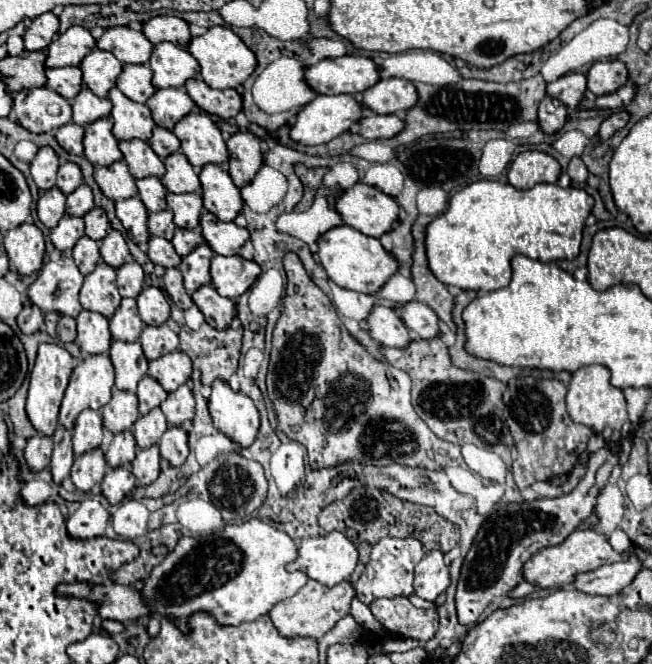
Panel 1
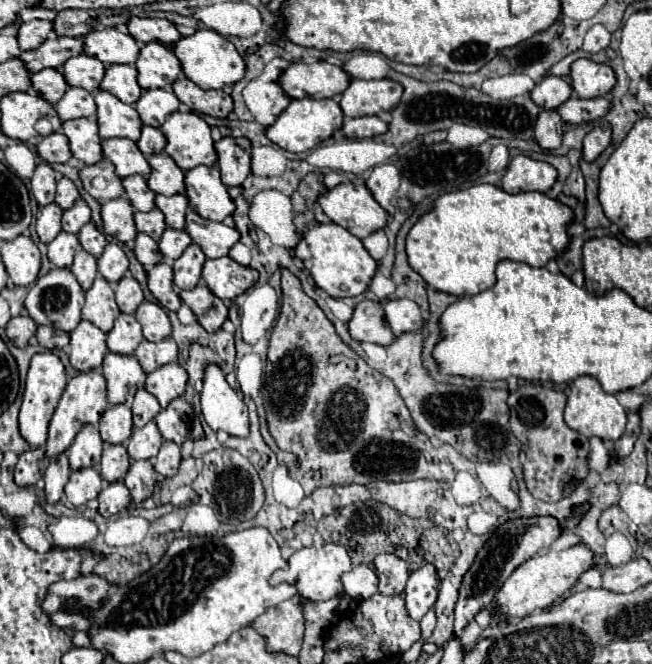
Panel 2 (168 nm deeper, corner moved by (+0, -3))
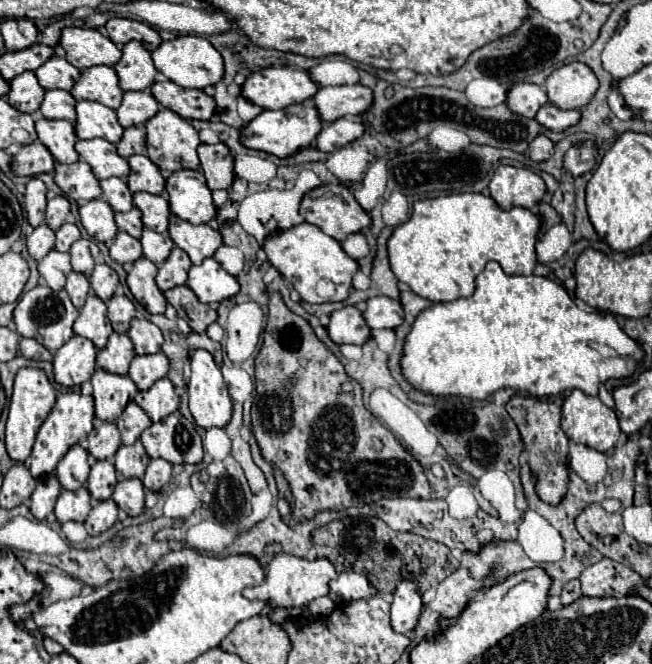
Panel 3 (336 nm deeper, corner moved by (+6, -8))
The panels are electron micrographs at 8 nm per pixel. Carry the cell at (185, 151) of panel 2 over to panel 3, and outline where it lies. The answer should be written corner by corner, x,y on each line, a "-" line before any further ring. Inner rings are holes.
162,108
154,118
150,118
146,122
146,152
148,152
146,156
166,174
168,172
172,174
172,172
178,172
184,168
198,170
200,168
200,160
196,154
198,146
200,146
200,138
198,138
198,132
194,130
194,126
172,110

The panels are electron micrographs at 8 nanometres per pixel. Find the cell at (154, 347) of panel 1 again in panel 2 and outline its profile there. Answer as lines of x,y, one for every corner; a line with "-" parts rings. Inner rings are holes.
170,337
164,341
158,341
158,343
150,343
144,339
140,343
140,347
136,349
134,357
138,359
142,371
150,373
166,363
174,363
178,359
178,347

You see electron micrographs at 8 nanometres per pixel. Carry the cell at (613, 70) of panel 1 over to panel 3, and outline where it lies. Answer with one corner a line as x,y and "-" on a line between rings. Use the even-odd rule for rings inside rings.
570,62
554,70
546,78
544,88
552,104
562,110
572,110
584,108
600,88
600,82
590,66
582,62

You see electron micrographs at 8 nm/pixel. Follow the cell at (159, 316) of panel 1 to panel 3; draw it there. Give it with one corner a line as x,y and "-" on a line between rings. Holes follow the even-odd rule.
134,318
130,322
128,336
134,342
136,354
154,354
160,350
162,342
164,342
160,328
146,318

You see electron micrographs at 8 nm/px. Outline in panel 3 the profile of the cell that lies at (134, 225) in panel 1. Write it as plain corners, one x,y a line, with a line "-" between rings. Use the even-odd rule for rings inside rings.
100,198
100,200
90,200
80,206
80,222
90,234
92,240
98,242
112,242
118,234
116,222
114,222
114,210
112,206

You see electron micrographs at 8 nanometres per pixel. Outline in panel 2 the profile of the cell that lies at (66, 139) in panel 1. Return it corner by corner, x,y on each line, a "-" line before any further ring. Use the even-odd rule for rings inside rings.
52,133
48,137
44,137
38,145
36,145
36,153
40,155
42,161
46,161
48,165
54,163
66,163
72,153
68,147
68,139
62,133

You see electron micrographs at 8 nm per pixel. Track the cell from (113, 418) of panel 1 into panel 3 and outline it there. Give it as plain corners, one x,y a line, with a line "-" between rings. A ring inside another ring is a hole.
94,420
94,430
88,436
88,452
96,460
112,460
120,444
120,430
114,422

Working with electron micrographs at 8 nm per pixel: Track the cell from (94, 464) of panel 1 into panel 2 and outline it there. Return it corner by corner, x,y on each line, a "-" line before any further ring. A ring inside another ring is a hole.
92,467
88,469
80,469
74,471
64,487
66,499
74,505
74,507
82,507
86,505
90,499
96,499
98,493
102,489
102,477
98,471
94,471

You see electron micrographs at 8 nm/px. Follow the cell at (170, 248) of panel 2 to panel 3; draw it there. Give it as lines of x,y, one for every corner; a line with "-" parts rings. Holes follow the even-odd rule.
148,228
142,232
140,242
142,242
144,256
148,260
152,260
154,264
162,264
170,256
170,252
174,248
174,242
172,242
172,238
168,234
158,234
158,232
152,232

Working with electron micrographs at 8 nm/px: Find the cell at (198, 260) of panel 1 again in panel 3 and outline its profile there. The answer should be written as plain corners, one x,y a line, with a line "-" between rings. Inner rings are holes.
174,248
168,256
168,260
164,264
160,264
158,268
158,276
156,276
156,284
162,292
174,288
174,286
180,286
180,284
186,284
188,280
188,270
190,270
192,262
190,262
190,256
180,250
180,248

